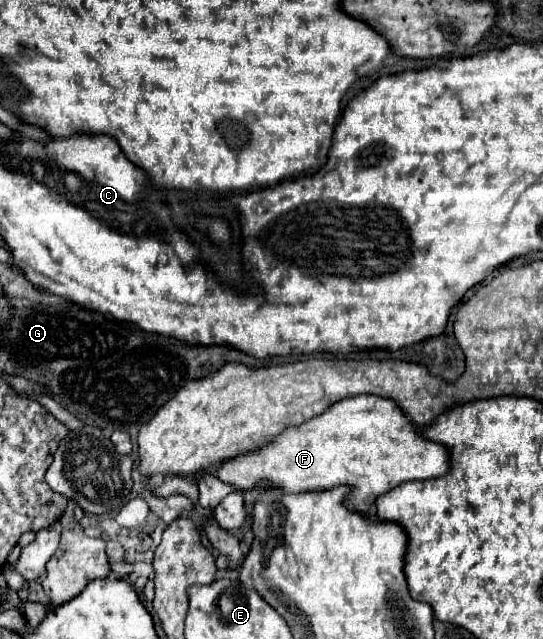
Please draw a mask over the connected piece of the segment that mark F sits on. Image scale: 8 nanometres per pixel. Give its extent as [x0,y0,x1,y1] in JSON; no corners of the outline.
[218,395,450,517]

